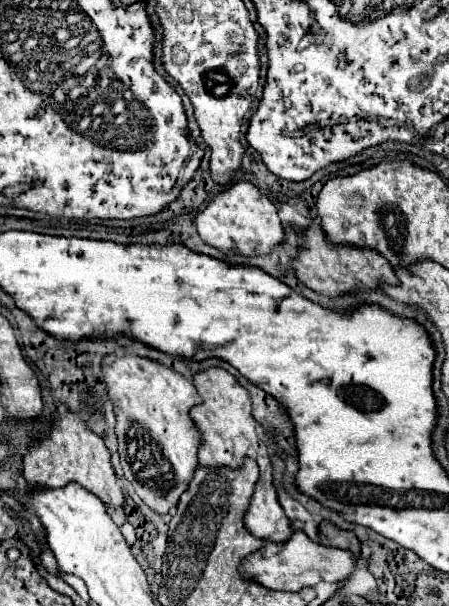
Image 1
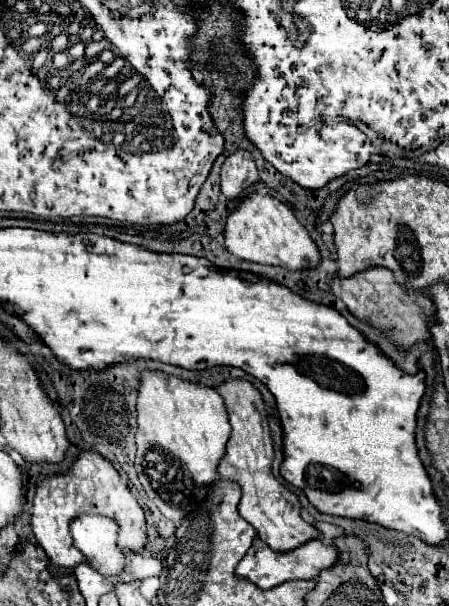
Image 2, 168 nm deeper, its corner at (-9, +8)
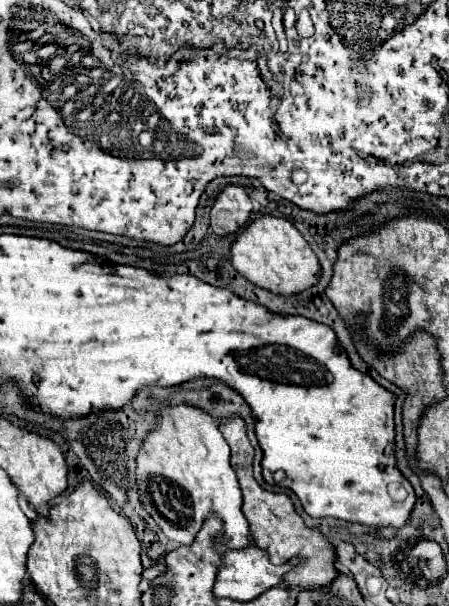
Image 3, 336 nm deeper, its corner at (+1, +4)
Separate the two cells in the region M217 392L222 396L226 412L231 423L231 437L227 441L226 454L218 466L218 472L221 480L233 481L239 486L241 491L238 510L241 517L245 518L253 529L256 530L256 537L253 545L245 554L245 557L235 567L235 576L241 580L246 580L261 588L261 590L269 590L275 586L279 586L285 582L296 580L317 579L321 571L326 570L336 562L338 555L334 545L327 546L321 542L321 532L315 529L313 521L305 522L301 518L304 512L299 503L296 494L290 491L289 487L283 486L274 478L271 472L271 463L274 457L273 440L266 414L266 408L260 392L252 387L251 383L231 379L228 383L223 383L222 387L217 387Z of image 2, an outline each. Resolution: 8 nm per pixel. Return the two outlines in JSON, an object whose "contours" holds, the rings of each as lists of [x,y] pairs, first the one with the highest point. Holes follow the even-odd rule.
{"contours":[[[[231,379],[217,387],[222,396],[226,412],[231,423],[231,437],[227,441],[226,454],[218,466],[221,480],[233,481],[241,491],[238,510],[253,529],[256,537],[263,540],[275,552],[289,552],[299,548],[310,540],[321,538],[321,532],[315,529],[313,521],[305,522],[301,518],[304,512],[296,494],[274,478],[271,463],[274,457],[273,440],[266,414],[266,408],[260,392],[251,383]]],[[[255,537],[249,551],[235,567],[235,576],[255,584],[261,590],[269,590],[290,580],[317,579],[321,571],[326,570],[336,562],[337,555],[334,545],[327,546],[320,539],[310,540],[310,542],[306,542],[289,552],[275,552],[263,540]]]]}

